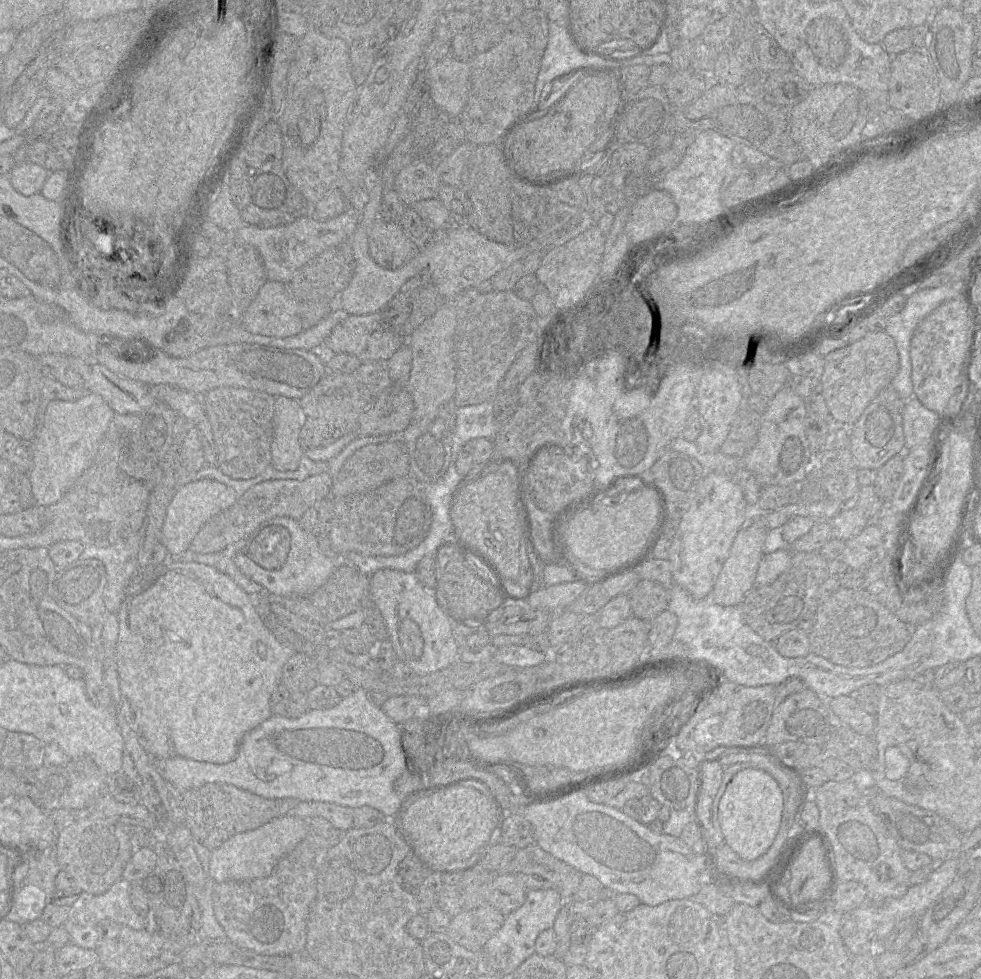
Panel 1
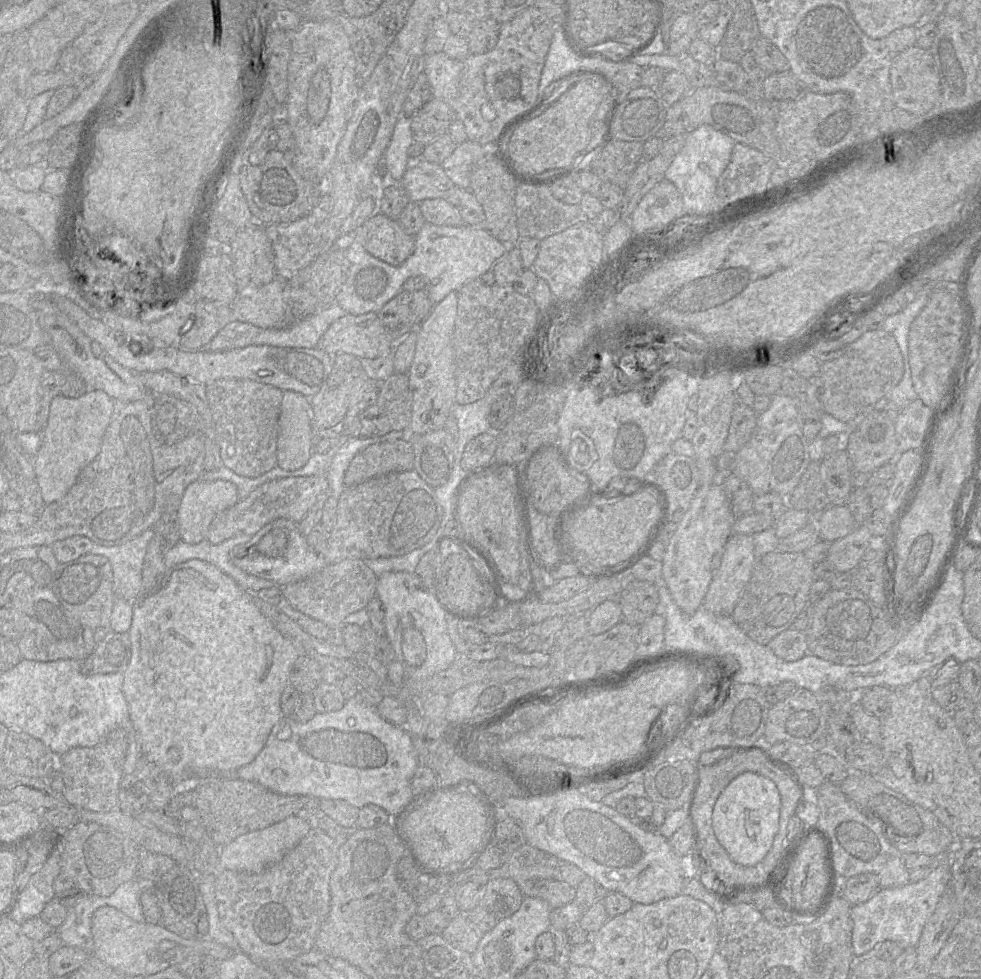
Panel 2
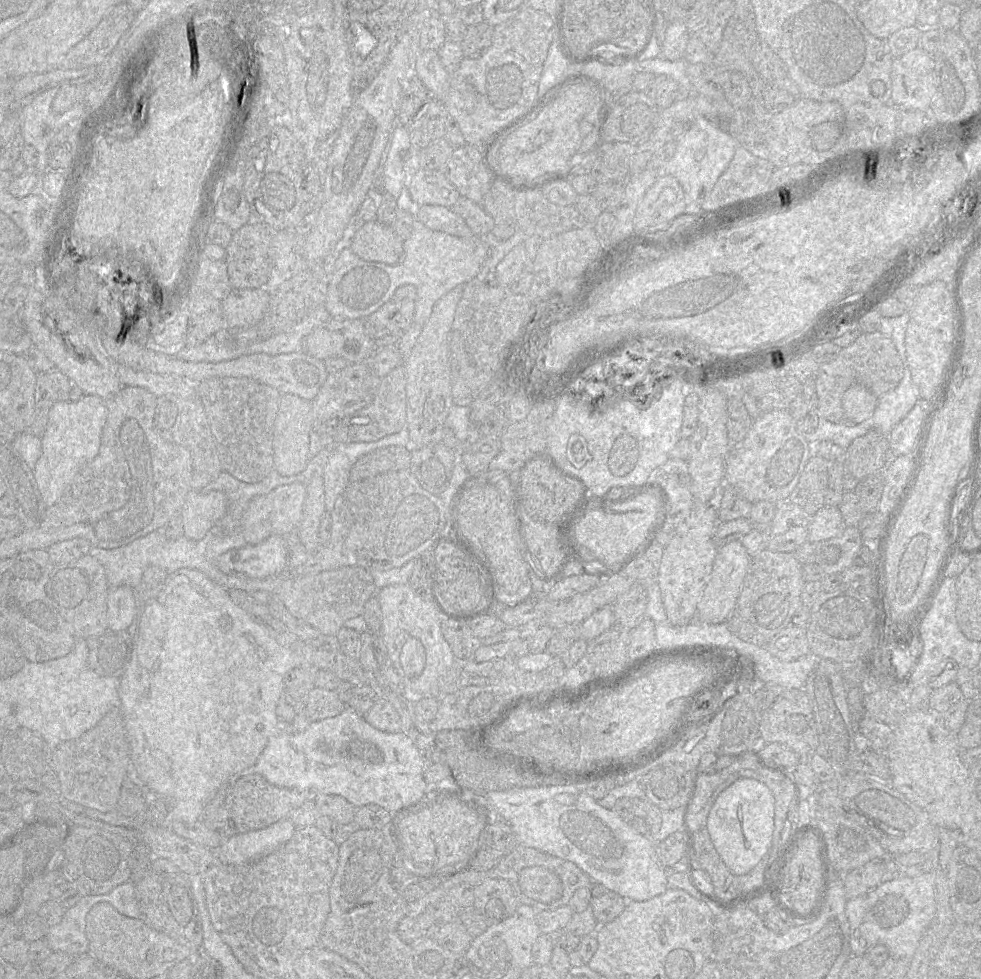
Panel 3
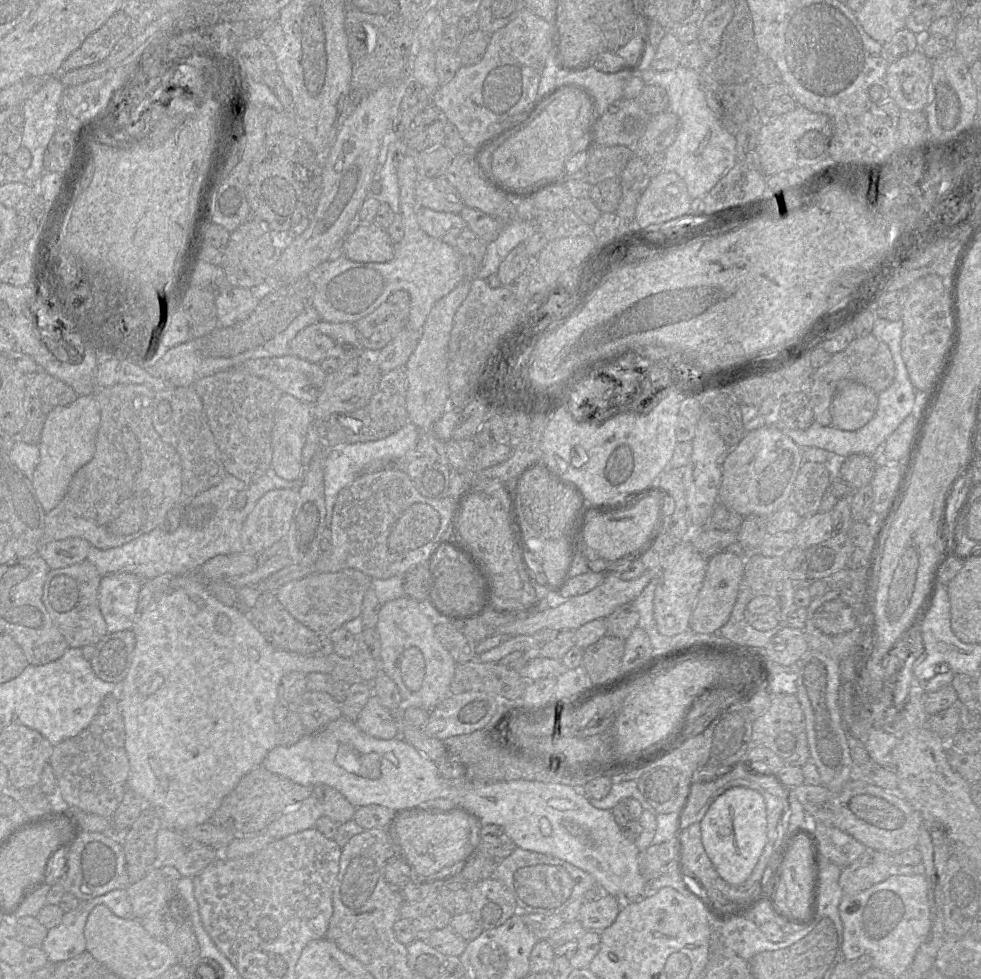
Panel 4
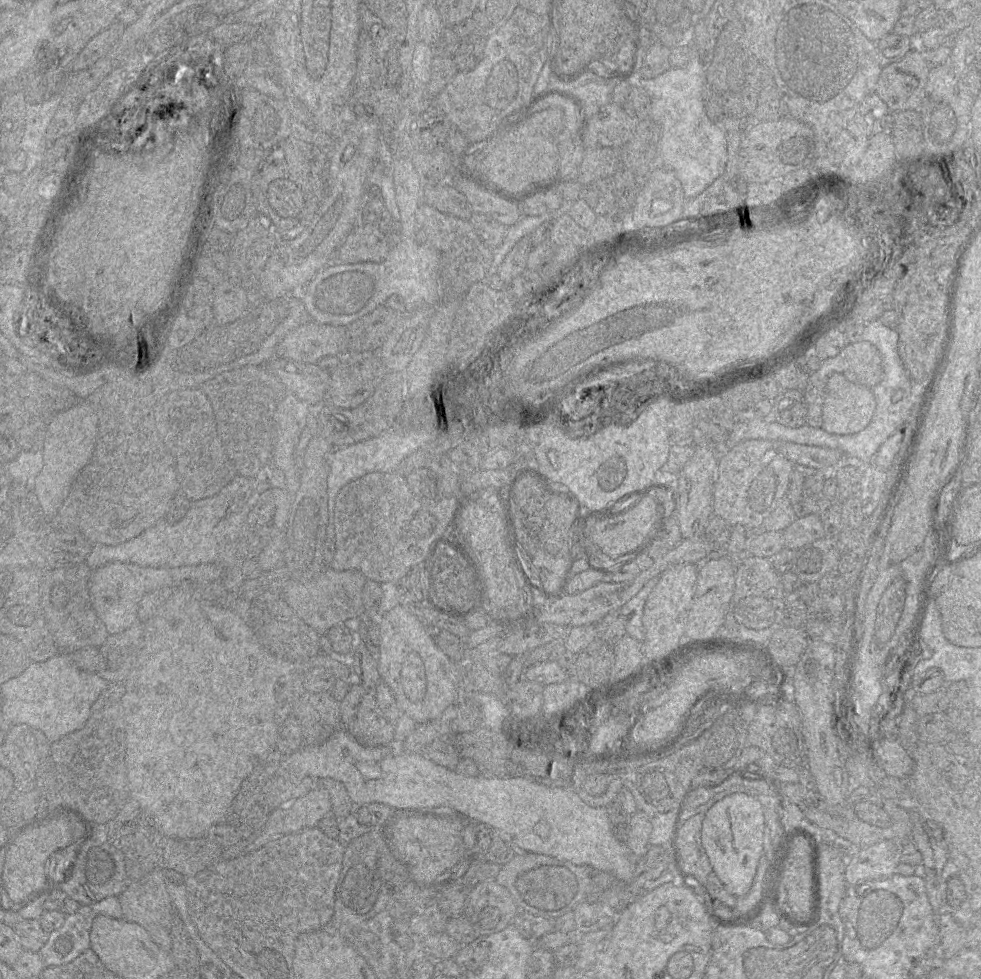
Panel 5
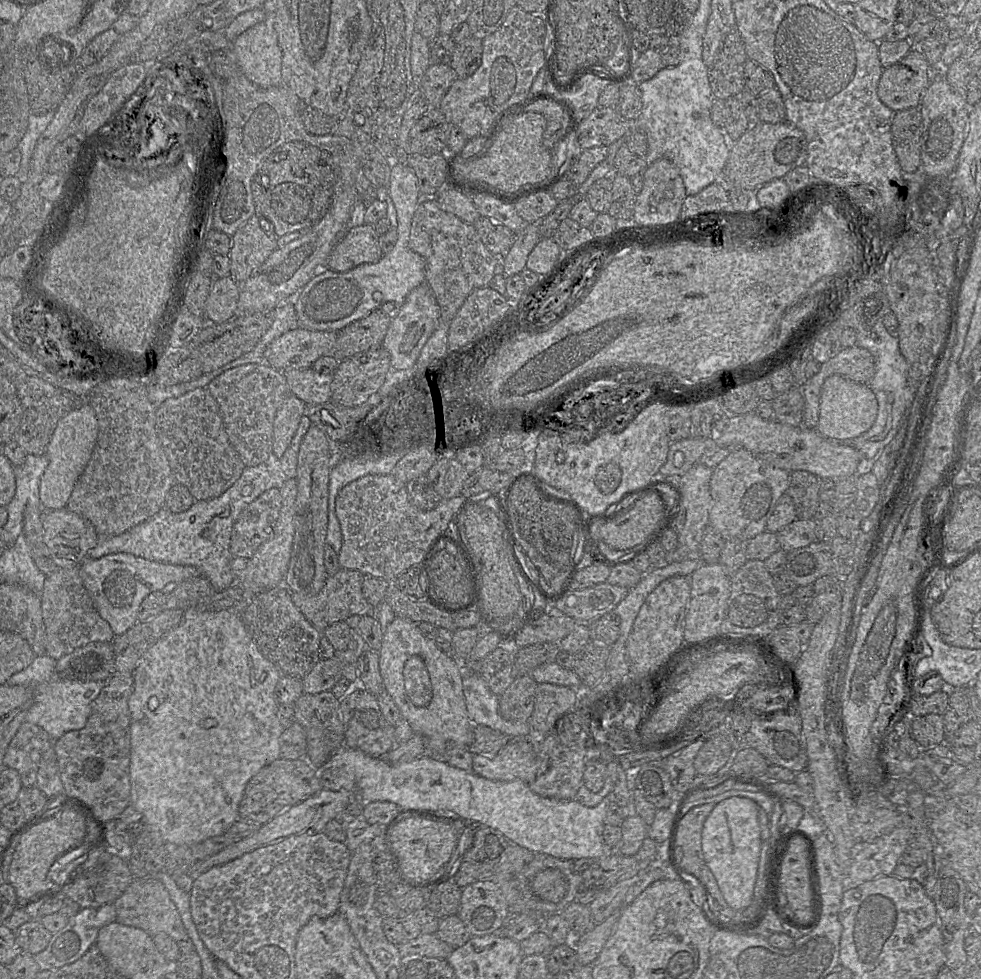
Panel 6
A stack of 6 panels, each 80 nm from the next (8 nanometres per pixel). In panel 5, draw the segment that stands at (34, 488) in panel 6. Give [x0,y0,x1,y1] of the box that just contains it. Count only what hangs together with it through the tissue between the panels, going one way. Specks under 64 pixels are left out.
[6,451,43,490]

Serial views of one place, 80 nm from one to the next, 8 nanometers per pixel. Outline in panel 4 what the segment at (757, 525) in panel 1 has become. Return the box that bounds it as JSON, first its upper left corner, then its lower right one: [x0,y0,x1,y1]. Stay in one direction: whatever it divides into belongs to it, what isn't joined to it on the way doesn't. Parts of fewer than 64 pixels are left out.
[690,549,745,633]

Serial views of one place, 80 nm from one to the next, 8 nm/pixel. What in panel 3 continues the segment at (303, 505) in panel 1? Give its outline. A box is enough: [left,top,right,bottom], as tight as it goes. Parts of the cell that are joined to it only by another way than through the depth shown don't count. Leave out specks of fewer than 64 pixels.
[240,482,306,545]

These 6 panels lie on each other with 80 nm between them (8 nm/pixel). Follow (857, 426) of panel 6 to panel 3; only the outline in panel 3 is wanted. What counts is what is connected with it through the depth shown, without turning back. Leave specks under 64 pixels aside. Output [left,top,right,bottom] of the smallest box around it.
[839,384,877,423]

